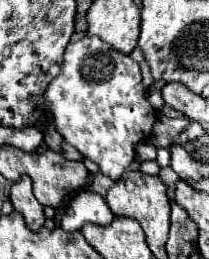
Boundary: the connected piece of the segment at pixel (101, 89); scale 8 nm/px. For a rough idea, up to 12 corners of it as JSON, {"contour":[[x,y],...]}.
{"contour":[[68,43],[46,91],[56,131],[120,179],[158,119],[140,65]]}

